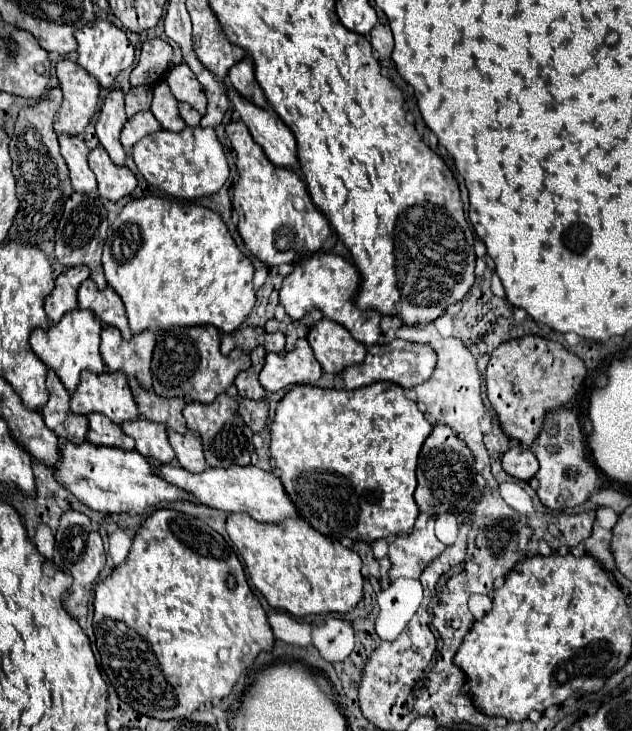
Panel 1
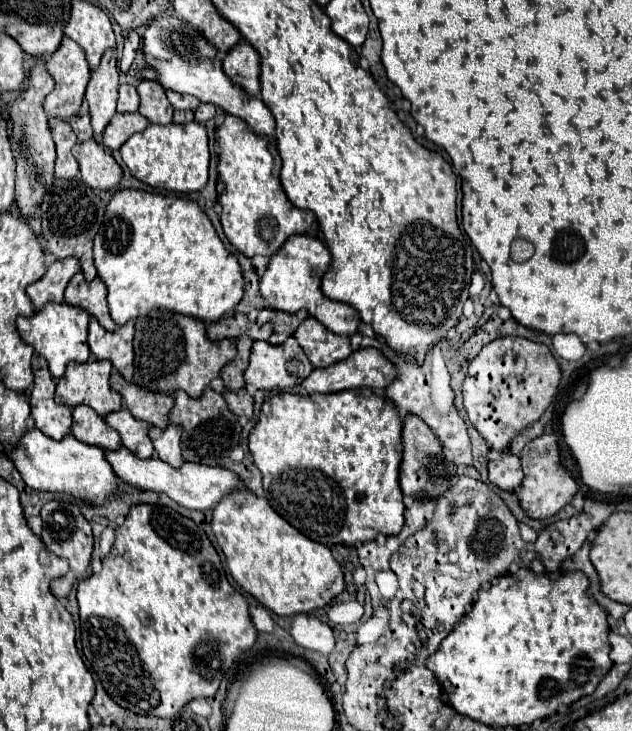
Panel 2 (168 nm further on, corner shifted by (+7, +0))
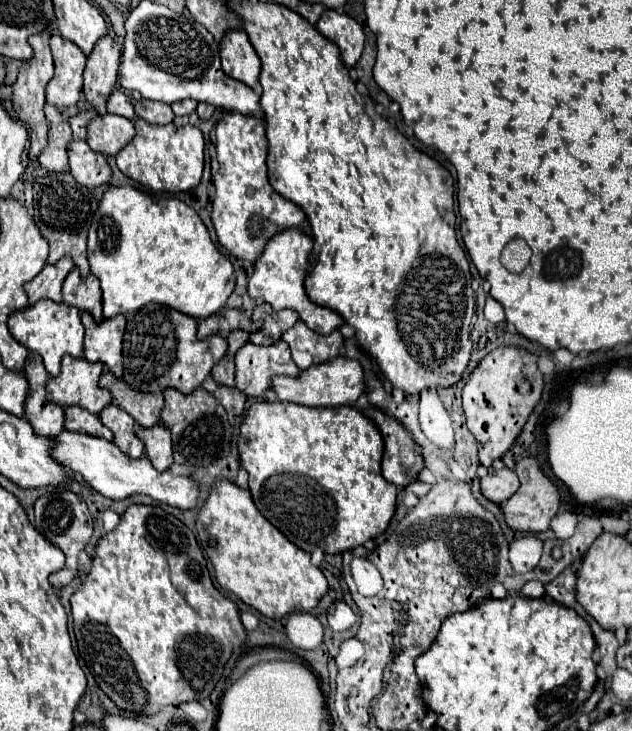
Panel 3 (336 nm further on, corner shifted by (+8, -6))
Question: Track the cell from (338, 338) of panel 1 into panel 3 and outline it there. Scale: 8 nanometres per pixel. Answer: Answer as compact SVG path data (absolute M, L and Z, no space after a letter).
M301 320L283 334L283 340L289 344L293 360L301 370L333 360L343 348L343 336L339 330L331 332L329 336L321 336L309 330Z

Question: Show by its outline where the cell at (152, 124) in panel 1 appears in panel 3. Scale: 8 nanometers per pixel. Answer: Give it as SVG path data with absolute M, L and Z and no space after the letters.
M105 114L91 120L87 144L91 144L91 148L103 156L115 156L133 140L133 136L135 126L129 118Z

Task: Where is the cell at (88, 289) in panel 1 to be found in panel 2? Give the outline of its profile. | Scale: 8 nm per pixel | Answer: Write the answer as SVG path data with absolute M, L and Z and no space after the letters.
M78 272L70 278L66 292L64 292L64 302L72 306L80 306L92 316L98 318L98 322L106 330L116 330L116 324L112 322L108 314L108 302L106 302L106 286L100 282L100 278L94 278L92 282L84 280L84 274Z

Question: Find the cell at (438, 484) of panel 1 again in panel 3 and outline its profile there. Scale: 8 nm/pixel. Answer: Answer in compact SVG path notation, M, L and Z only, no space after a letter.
M371 408L371 412L365 412L369 418L373 418L373 422L377 424L377 428L383 434L385 440L385 454L383 454L383 476L385 480L389 480L391 484L395 484L399 490L407 488L409 484L419 480L419 472L423 470L423 456L419 454L419 444L413 440L411 432L393 416L387 416L385 412L381 412L379 408Z

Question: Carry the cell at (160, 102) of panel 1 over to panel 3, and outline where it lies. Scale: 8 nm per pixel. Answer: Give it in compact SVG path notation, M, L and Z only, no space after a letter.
M145 98L135 102L135 114L149 124L169 124L173 120L171 106L167 106L163 102L145 100Z

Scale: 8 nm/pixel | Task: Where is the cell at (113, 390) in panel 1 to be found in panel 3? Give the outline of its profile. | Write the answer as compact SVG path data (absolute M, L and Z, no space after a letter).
M65 356L61 374L47 382L49 398L63 408L81 406L91 414L99 414L113 400L109 390L99 388L101 374L101 362L87 362L85 358Z

